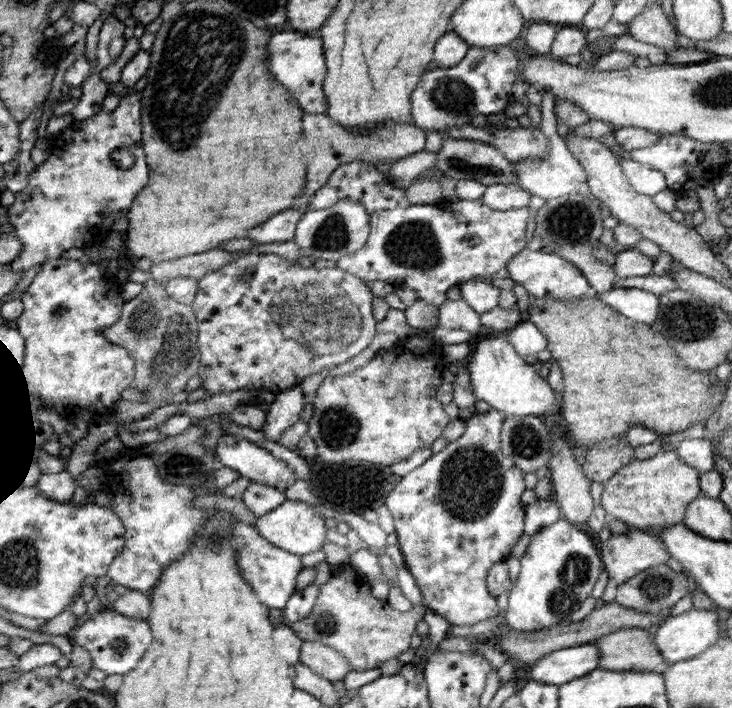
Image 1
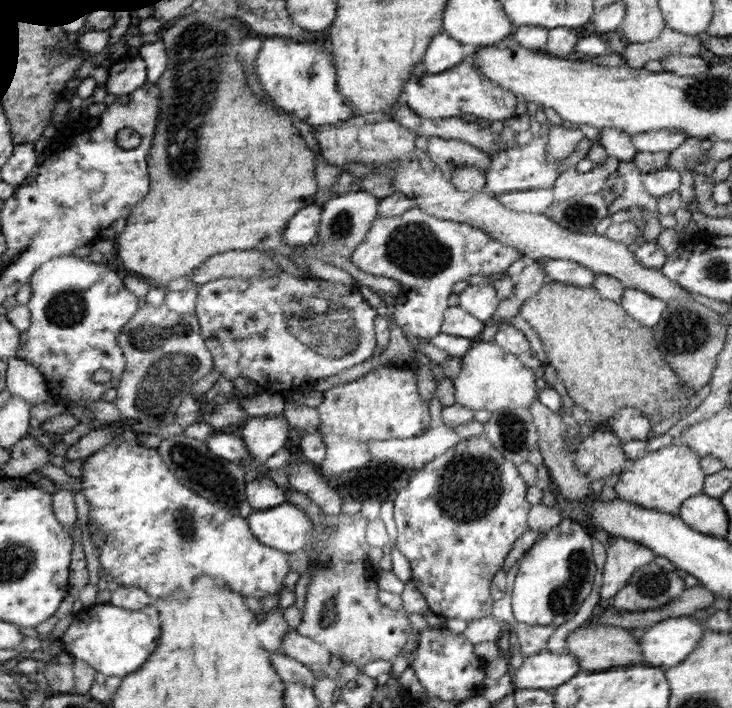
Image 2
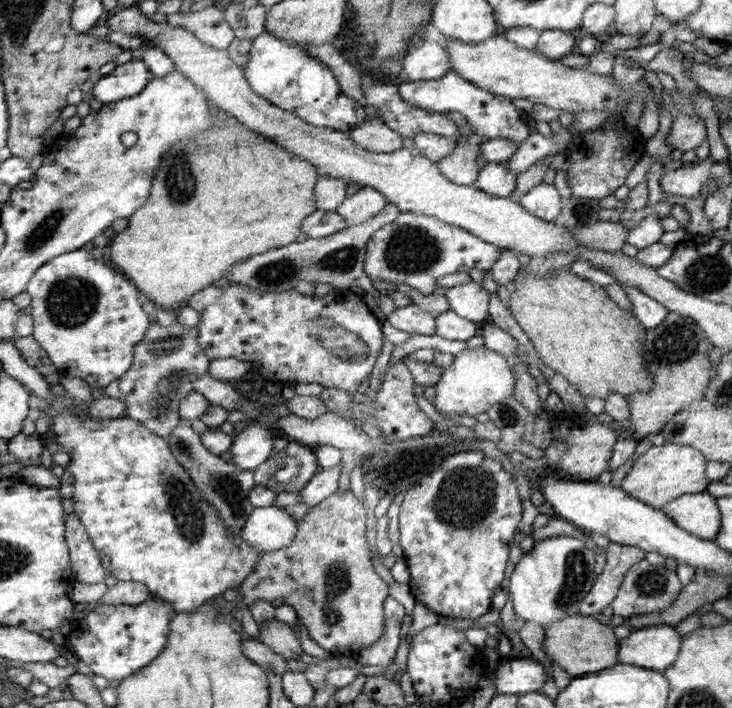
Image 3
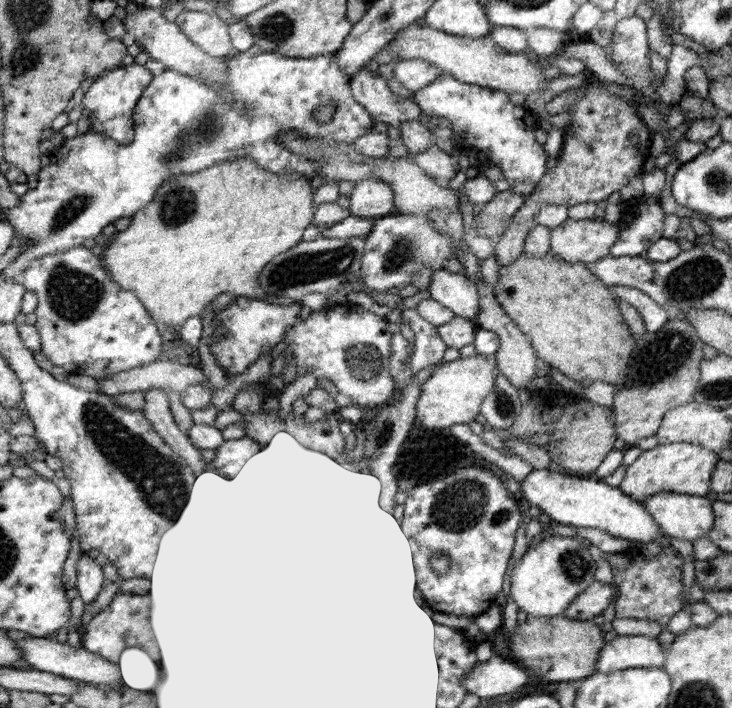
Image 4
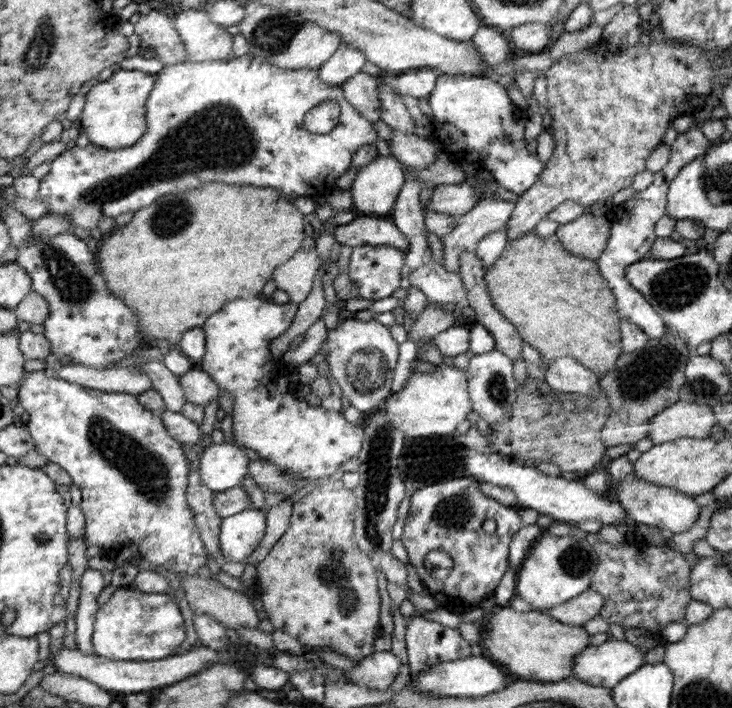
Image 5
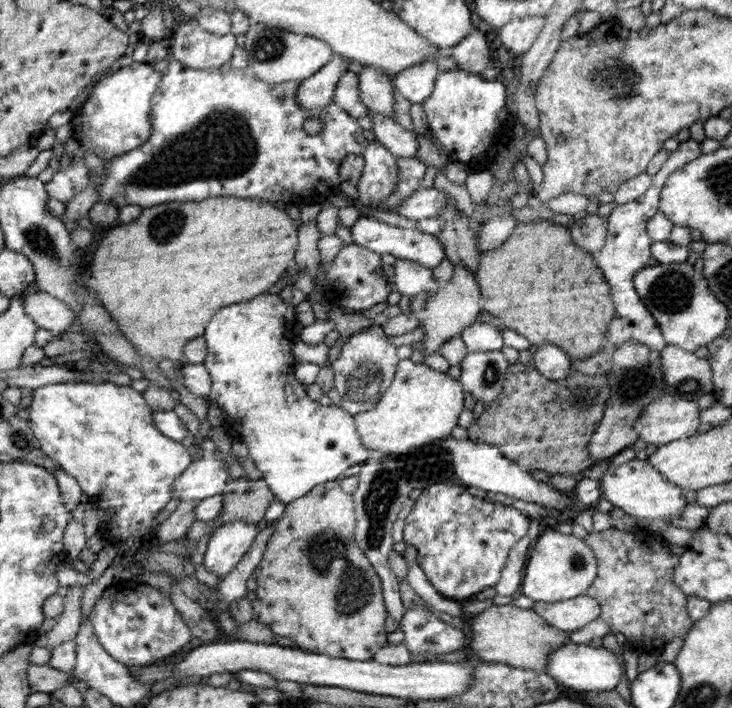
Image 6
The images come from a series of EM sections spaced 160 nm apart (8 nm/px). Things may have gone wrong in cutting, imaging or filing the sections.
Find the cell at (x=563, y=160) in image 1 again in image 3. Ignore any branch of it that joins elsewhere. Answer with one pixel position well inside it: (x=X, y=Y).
(x=495, y=178)

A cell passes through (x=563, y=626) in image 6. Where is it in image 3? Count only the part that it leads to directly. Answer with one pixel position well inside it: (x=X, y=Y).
(x=621, y=559)

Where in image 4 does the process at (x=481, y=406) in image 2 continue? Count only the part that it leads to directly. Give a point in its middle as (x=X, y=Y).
(x=453, y=394)

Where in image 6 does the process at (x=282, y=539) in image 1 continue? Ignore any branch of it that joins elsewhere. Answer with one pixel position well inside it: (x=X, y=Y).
(x=230, y=543)

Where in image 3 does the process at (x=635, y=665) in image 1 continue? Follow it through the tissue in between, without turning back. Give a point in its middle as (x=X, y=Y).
(x=582, y=646)

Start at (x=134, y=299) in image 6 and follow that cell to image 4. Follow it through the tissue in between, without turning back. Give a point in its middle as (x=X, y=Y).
(x=208, y=234)

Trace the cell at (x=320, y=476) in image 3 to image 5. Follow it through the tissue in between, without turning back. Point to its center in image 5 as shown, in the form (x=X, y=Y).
(x=279, y=519)

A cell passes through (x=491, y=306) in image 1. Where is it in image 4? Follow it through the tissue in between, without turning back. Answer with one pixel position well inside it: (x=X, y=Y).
(x=458, y=292)

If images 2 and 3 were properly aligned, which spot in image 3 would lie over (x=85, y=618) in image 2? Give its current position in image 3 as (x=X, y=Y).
(x=85, y=618)

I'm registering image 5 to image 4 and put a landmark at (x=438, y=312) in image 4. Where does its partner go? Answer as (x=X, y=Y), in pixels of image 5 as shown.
(x=438, y=312)

